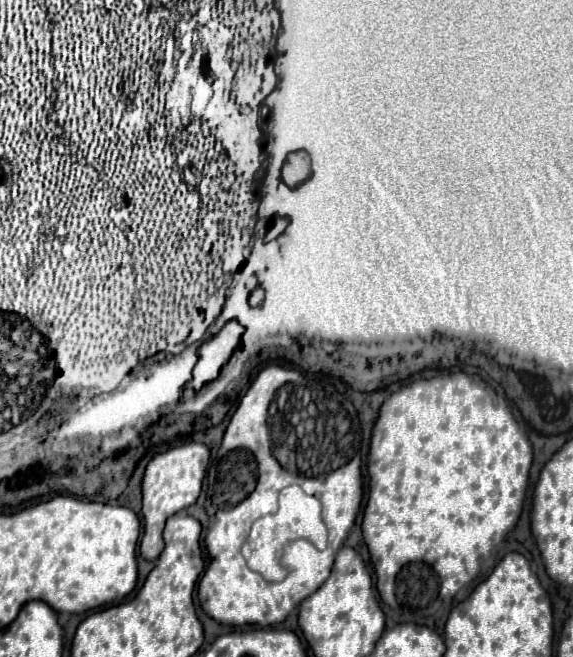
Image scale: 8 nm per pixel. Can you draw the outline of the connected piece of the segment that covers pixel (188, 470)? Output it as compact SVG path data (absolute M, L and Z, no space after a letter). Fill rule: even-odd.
M187 443L175 449L169 449L165 453L155 455L145 471L143 477L143 521L145 521L145 533L141 539L141 557L147 561L157 561L161 551L165 549L163 543L163 529L165 521L193 505L201 493L203 477L209 465L211 451L205 443Z

